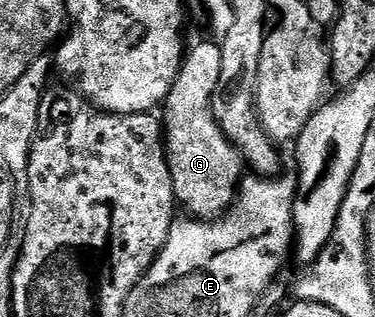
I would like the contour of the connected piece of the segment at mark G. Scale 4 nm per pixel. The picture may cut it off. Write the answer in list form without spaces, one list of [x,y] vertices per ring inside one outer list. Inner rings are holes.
[[[213,40],[203,41],[186,50],[183,58],[183,66],[179,69],[177,79],[169,91],[167,100],[163,102],[161,109],[161,124],[165,130],[165,152],[167,166],[173,179],[175,199],[180,206],[188,209],[192,218],[204,223],[210,223],[220,218],[228,208],[235,204],[235,194],[239,182],[245,176],[245,162],[243,156],[233,147],[233,143],[221,131],[221,127],[215,121],[211,110],[211,94],[214,93],[217,83],[221,79],[221,51]]]

